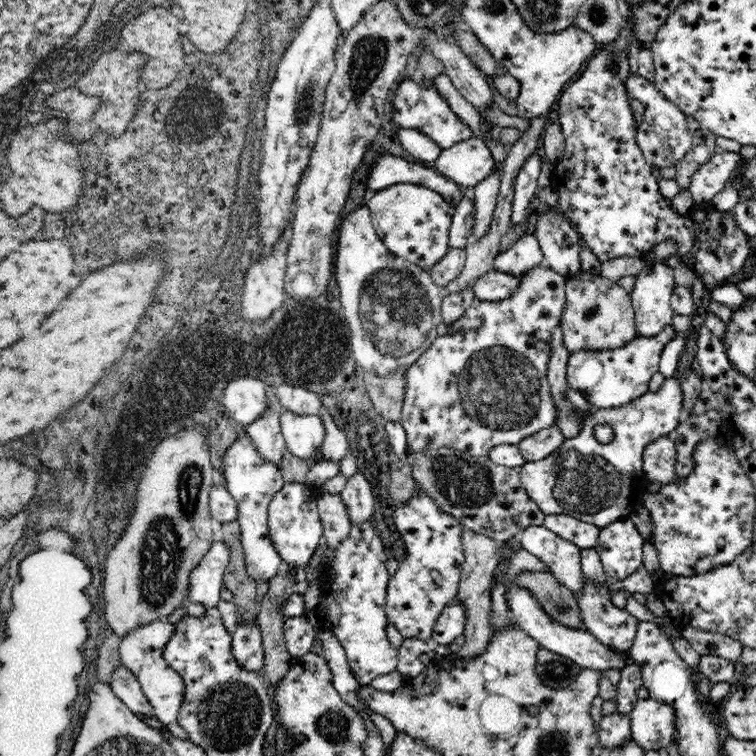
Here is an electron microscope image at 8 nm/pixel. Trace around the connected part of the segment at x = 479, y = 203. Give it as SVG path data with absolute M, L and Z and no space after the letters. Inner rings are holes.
M493 167L488 178L484 178L478 186L475 186L470 193L474 199L475 220L472 228L472 239L484 238L488 234L488 228L492 224L492 214L496 206L500 190L501 171Z

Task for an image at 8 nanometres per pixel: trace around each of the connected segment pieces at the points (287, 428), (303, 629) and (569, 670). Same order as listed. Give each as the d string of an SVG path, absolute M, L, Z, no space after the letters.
M288 410L280 416L281 432L287 450L312 464L320 457L326 430L320 415L298 415Z
M303 616L288 617L283 622L286 648L294 659L310 652L314 642L314 629Z
M540 647L537 653L536 672L540 680L549 689L570 689L570 686L580 671L583 669L570 658L556 654L544 647Z

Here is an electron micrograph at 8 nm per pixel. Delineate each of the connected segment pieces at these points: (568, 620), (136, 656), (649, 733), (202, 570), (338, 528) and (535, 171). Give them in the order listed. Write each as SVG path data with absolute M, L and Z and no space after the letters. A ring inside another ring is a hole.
M522 572L516 576L516 585L528 589L540 607L554 620L564 626L572 628L584 628L584 621L580 616L577 597L566 588L550 572Z
M165 619L156 620L134 628L130 634L126 634L120 640L119 644L122 665L136 675L143 693L154 709L154 714L162 722L164 728L177 721L180 704L184 700L184 690L186 690L182 676L169 667L162 655L164 646L168 644L172 634L174 634L174 623Z
M653 698L636 702L631 710L631 738L644 750L670 748L675 730L674 708Z
M214 541L204 558L194 570L190 570L188 594L184 603L199 602L206 608L216 607L224 585L223 574L230 560L230 551L224 541Z
M320 492L316 503L323 526L323 536L327 541L327 551L332 552L342 544L342 540L346 540L352 524L340 494Z
M535 151L533 156L522 164L518 176L516 176L515 193L511 212L511 226L518 226L524 220L532 220L529 212L532 200L538 188L538 176L540 176L540 165L544 160L541 152Z

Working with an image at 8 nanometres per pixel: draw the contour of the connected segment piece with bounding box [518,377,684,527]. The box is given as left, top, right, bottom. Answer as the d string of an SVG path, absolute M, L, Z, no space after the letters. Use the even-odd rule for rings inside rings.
M674 377L665 380L657 392L648 392L626 406L620 408L600 408L590 411L581 424L576 438L564 439L560 448L552 451L546 458L538 462L526 461L518 468L522 487L528 496L540 508L544 515L564 514L581 522L597 527L608 526L624 518L632 518L632 514L642 506L642 497L648 490L648 478L643 469L643 450L645 446L679 426L680 412L683 410L683 393L680 383ZM596 424L608 424L614 431L614 440L609 444L600 444L594 435Z

